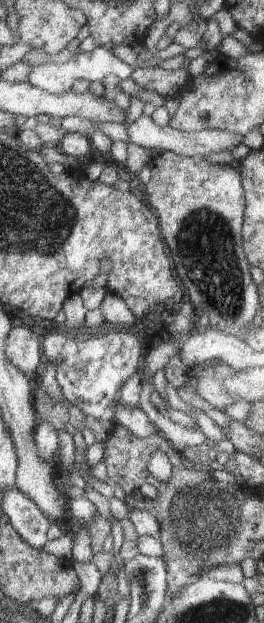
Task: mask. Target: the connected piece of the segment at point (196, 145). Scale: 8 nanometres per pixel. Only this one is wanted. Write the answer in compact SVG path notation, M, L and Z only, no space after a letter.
M141 115L137 120L128 126L127 134L129 143L144 146L148 150L172 151L175 154L194 157L208 157L210 154L217 154L225 151L232 151L238 148L244 140L242 134L234 134L226 130L204 130L203 132L186 133L176 130L172 126L159 126L151 116Z

